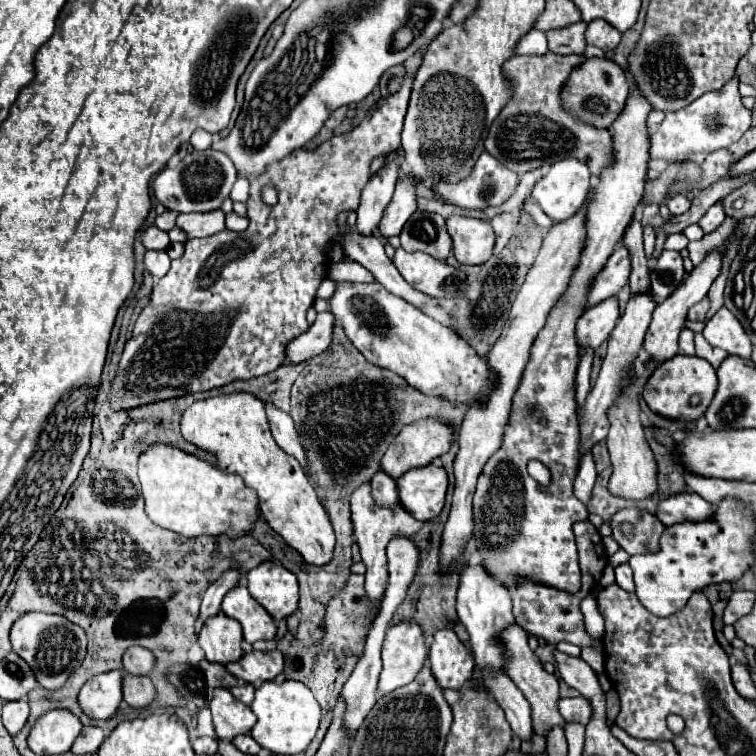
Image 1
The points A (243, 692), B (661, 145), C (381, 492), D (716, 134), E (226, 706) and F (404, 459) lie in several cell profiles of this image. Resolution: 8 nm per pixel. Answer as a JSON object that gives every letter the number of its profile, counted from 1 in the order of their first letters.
{"A":1,"B":2,"C":3,"D":2,"E":4,"F":5}

